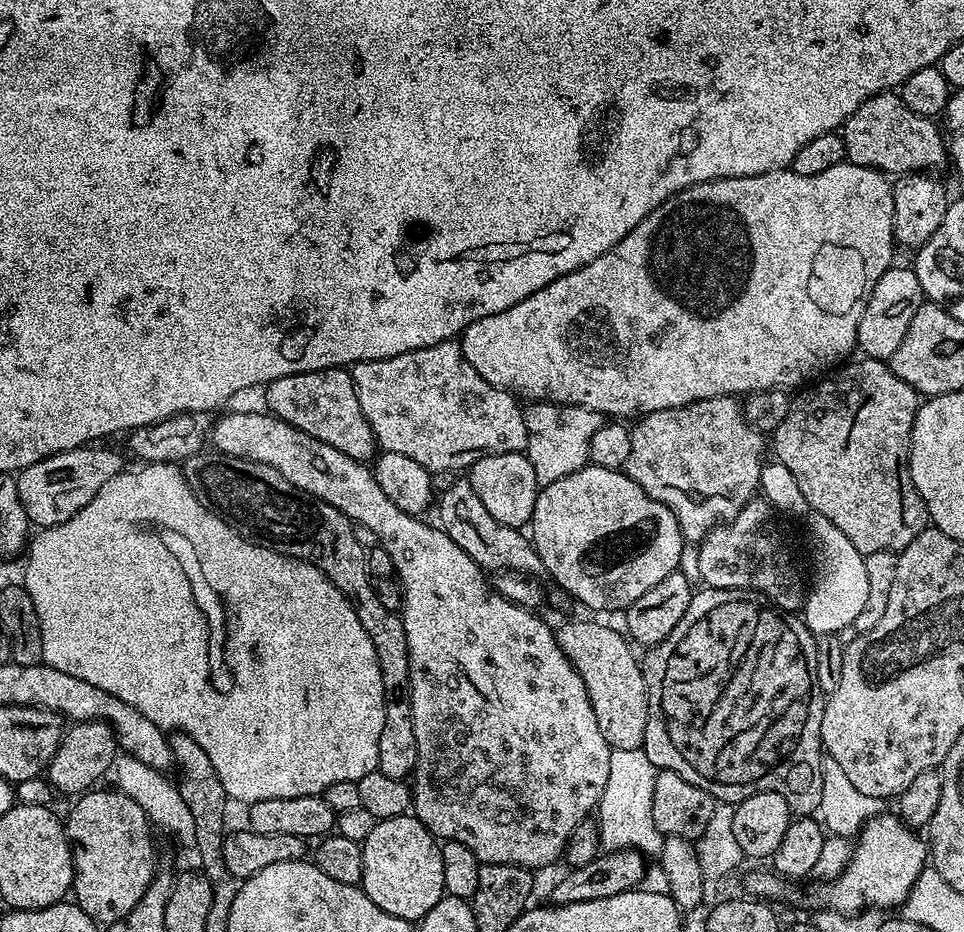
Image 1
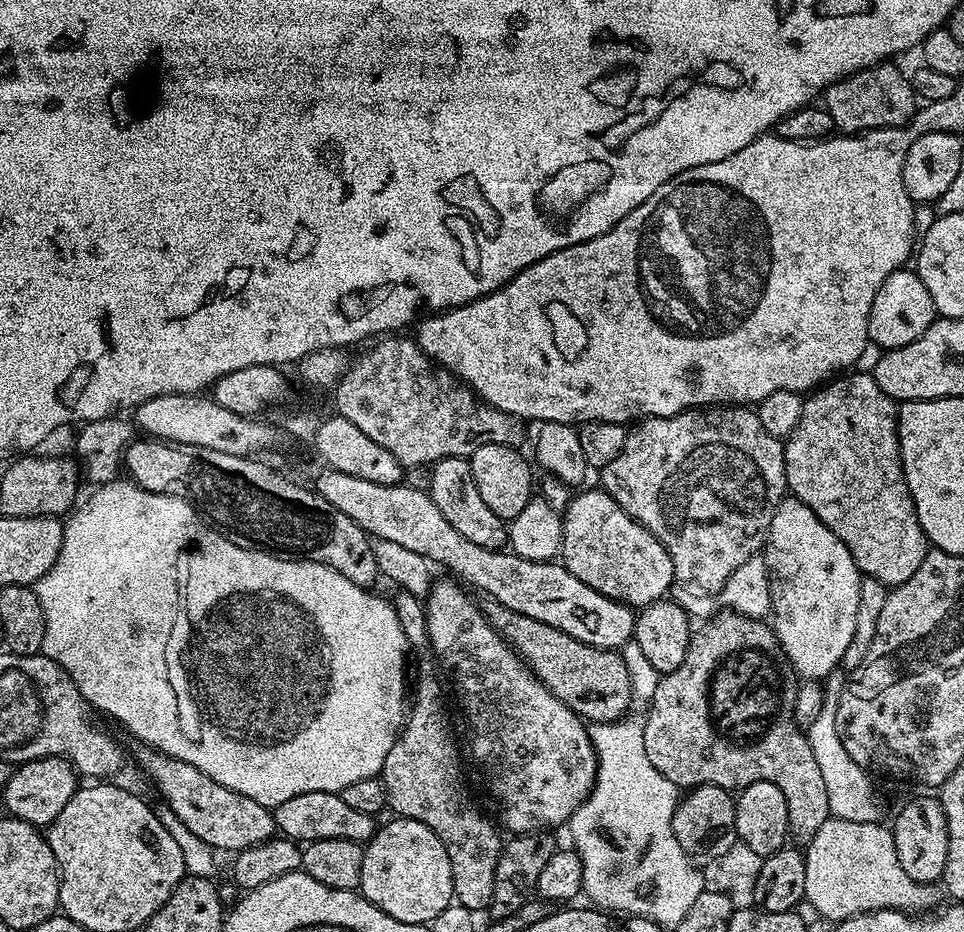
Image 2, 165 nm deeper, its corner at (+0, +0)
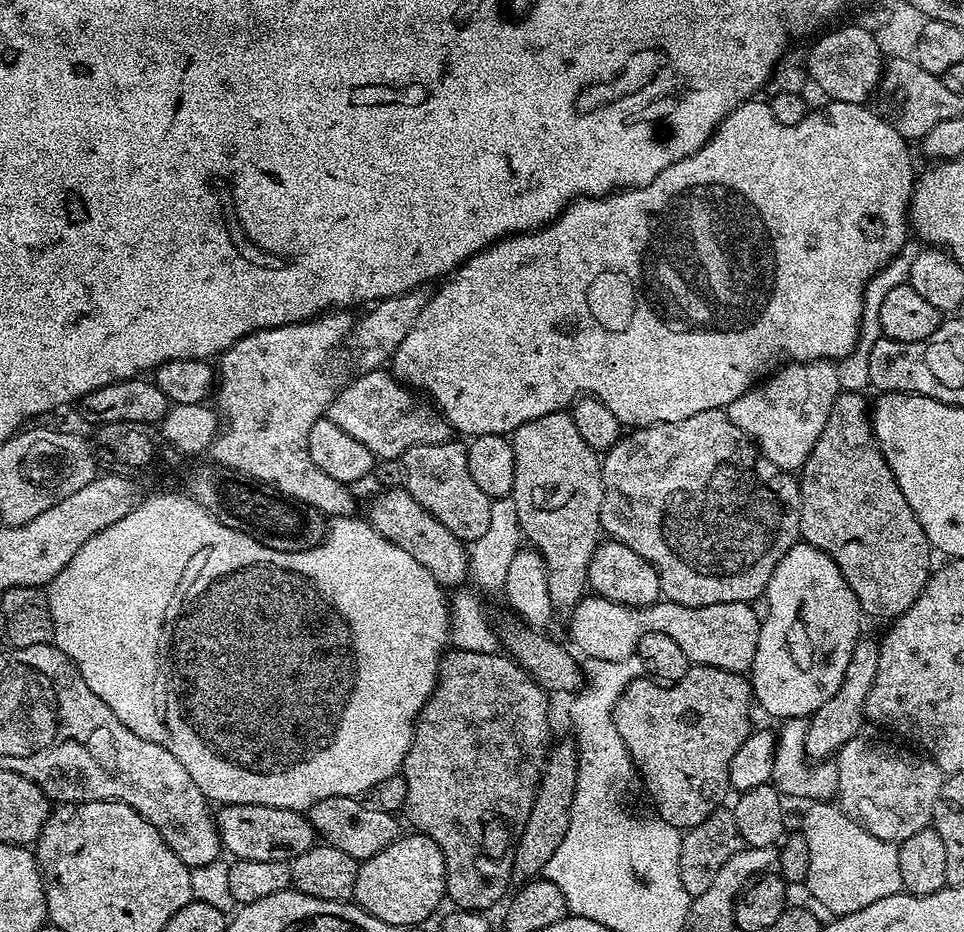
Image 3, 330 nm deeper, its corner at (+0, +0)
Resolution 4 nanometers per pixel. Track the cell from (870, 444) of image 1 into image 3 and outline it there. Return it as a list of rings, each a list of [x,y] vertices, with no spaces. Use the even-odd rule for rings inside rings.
[[[841,391],[840,397],[834,402],[834,406],[830,406],[830,418],[826,418],[826,427],[822,430],[822,434],[818,434],[818,442],[814,442],[814,450],[810,450],[810,458],[806,458],[803,468],[799,469],[800,540],[805,544],[814,545],[815,548],[821,548],[827,556],[834,558],[834,562],[838,566],[838,570],[842,570],[850,590],[854,590],[856,601],[860,604],[861,613],[865,617],[888,616],[887,618],[895,618],[901,616],[906,610],[910,610],[910,606],[914,606],[914,602],[923,594],[928,577],[934,571],[934,563],[932,564],[934,549],[932,543],[926,538],[926,534],[914,514],[914,510],[910,510],[910,502],[906,502],[906,498],[902,494],[902,490],[898,486],[890,466],[886,462],[882,450],[878,446],[876,435],[872,429],[870,400],[867,400],[866,396],[863,391]]]

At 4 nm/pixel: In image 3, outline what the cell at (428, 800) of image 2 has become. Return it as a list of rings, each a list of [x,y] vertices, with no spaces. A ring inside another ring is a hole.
[[[453,647],[440,657],[436,690],[420,711],[412,729],[410,750],[404,759],[406,802],[402,812],[408,815],[419,835],[438,842],[446,866],[444,890],[456,908],[468,908],[472,912],[489,910],[509,895],[514,854],[524,824],[530,818],[536,787],[540,785],[553,739],[548,696],[525,668],[499,651],[474,653]]]

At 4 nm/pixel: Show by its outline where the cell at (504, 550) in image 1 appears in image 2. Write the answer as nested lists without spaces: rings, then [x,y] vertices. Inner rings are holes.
[[[443,456],[431,465],[431,470],[428,495],[432,497],[434,506],[442,510],[446,522],[450,522],[458,534],[470,538],[470,542],[475,542],[477,546],[503,549],[508,539],[505,521],[500,520],[498,514],[486,506],[486,502],[482,502],[482,494],[478,494],[478,486],[474,486],[471,463],[462,456]]]

